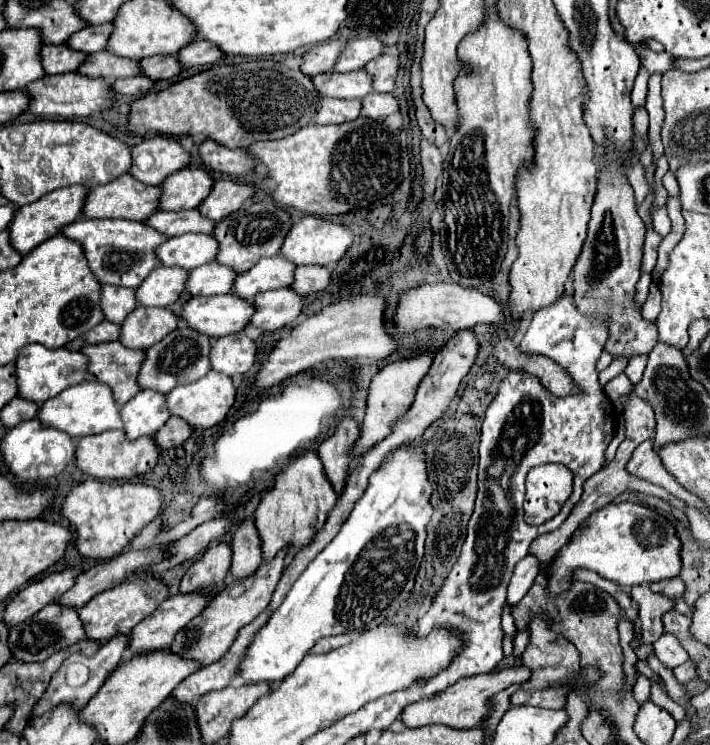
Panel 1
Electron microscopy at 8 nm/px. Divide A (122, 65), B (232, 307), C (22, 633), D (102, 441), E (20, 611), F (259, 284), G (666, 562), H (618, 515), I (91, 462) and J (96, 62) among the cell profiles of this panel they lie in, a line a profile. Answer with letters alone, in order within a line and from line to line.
A J
B
C
D I
E
F
G H

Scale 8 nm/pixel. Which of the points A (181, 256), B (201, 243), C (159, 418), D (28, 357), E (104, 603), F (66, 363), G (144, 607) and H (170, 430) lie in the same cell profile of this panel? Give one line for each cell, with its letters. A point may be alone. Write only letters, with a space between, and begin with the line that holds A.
A B
C
D F
E G
H

